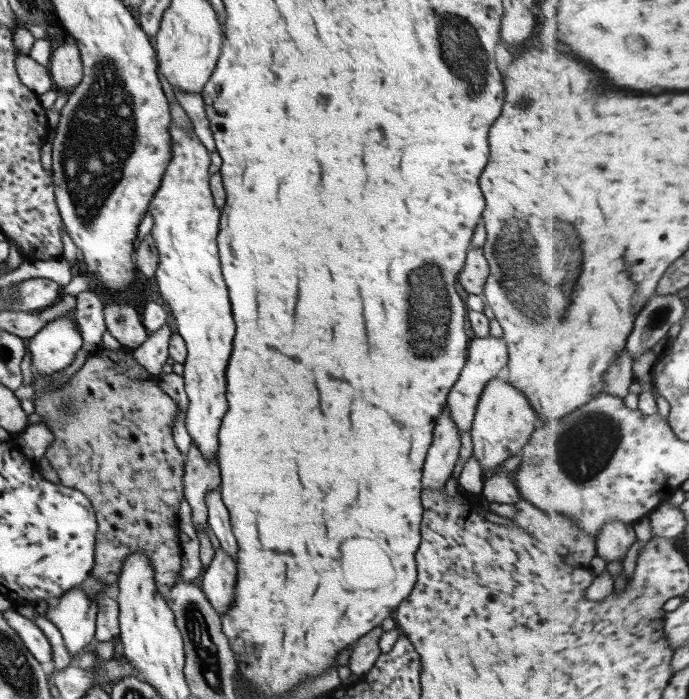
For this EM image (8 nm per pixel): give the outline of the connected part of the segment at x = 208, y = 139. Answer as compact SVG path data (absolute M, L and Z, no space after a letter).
M172 88L172 92L177 104L180 104L183 112L188 116L194 135L210 153L215 149L215 145L200 93L183 92L176 88Z

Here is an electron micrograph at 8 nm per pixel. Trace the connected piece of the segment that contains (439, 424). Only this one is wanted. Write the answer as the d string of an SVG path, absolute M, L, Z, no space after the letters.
M445 404L442 408L443 412L435 420L432 442L421 469L420 486L423 489L444 487L445 482L451 477L452 468L458 459L461 444L457 426L447 412L448 406Z

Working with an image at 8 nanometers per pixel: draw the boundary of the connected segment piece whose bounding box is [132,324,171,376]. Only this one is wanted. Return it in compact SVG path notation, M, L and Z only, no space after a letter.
M166 324L161 325L159 330L149 333L148 337L132 350L134 359L149 374L157 376L161 374L161 366L168 357L168 340L171 331Z

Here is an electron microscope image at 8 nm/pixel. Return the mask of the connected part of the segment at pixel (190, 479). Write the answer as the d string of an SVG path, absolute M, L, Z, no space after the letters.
M191 443L184 461L183 477L182 477L182 495L184 500L190 506L191 509L191 522L195 531L201 529L204 532L203 527L206 524L206 504L205 504L205 493L210 490L218 490L220 484L220 474L216 457L205 458L197 450L197 446Z

